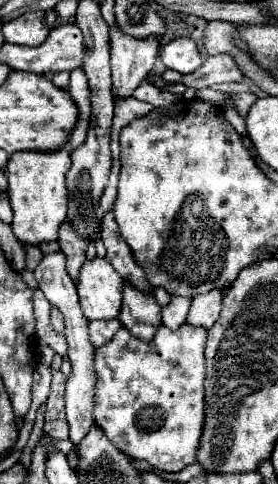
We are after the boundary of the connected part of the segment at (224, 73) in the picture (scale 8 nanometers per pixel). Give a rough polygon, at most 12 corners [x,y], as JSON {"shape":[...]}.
{"shape":[[209,57],[179,83],[205,89],[241,81],[233,57]]}

